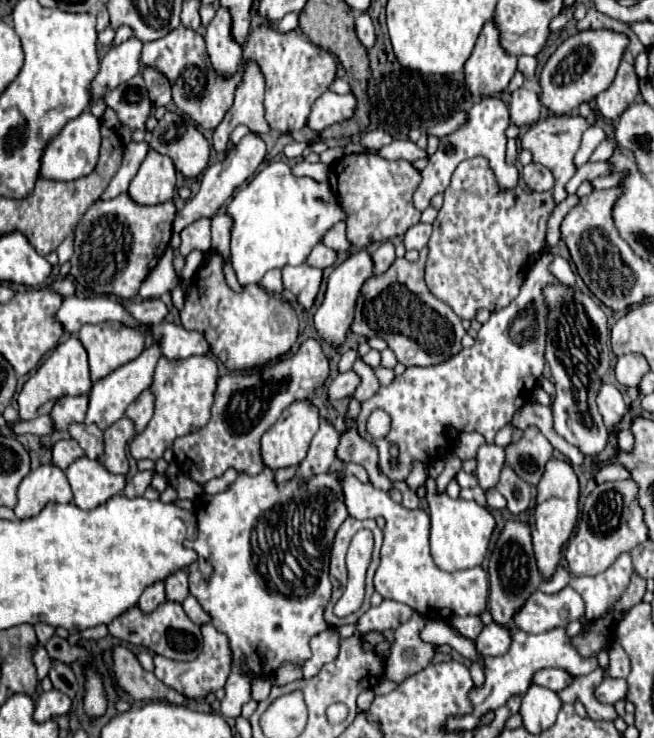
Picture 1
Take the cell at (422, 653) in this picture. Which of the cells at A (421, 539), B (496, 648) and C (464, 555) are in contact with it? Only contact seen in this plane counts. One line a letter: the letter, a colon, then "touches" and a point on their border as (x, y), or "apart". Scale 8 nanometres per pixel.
A: touches (421, 614)
B: apart
C: apart

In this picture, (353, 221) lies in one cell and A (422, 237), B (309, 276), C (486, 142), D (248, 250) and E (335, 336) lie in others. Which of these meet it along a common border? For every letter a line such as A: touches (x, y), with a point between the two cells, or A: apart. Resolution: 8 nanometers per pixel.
A: touches (411, 226)
B: apart
C: touches (413, 193)
D: touches (337, 199)
E: touches (362, 248)

